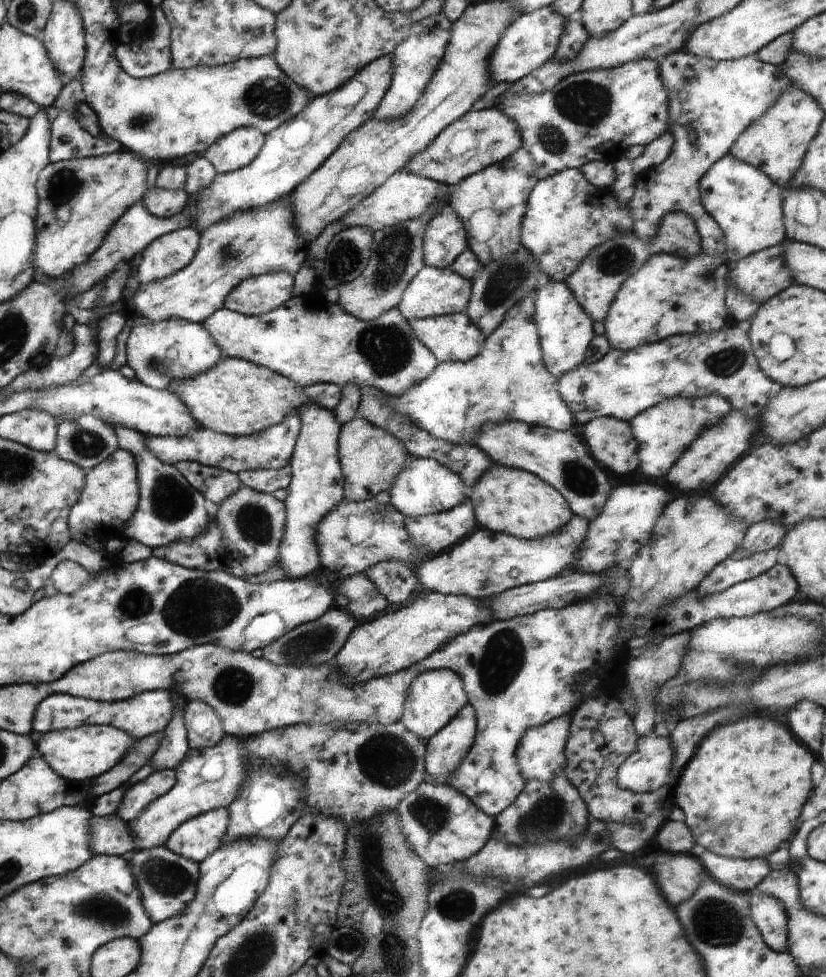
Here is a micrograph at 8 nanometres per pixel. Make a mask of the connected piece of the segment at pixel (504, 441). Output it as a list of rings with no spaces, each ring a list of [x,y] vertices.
[[[520,421],[488,423],[476,436],[475,445],[495,464],[528,471],[551,484],[567,500],[573,514],[588,522],[602,512],[611,493],[604,468],[571,431],[555,431]]]

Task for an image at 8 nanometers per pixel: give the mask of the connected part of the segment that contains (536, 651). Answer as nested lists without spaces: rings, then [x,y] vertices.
[[[596,593],[559,609],[547,608],[531,615],[518,615],[507,621],[492,619],[484,625],[476,625],[415,663],[420,672],[432,669],[453,670],[463,680],[468,703],[475,710],[475,743],[459,767],[447,778],[447,784],[467,796],[488,816],[497,817],[508,808],[524,790],[526,783],[516,756],[523,733],[574,712],[580,704],[581,680],[588,675],[592,676],[592,672],[598,670],[603,661],[611,660],[618,652],[624,652],[625,641],[619,634],[620,629],[621,616],[615,598],[610,593]]]

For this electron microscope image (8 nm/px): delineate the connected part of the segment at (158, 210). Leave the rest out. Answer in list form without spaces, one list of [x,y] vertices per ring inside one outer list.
[[[153,187],[147,190],[142,201],[150,214],[167,219],[188,208],[190,199],[184,189],[173,191],[162,187]]]

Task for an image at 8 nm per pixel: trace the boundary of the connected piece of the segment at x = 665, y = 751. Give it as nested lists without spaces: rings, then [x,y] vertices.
[[[675,735],[640,737],[637,751],[630,753],[617,770],[618,786],[637,794],[651,793],[665,786],[671,775],[675,745]]]

